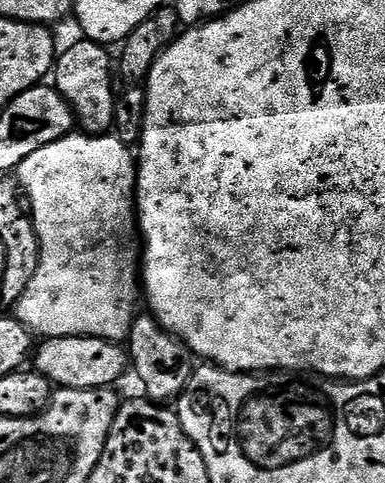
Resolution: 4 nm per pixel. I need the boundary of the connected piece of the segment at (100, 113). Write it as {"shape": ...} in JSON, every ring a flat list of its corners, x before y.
{"shape":[[80,40,56,54,51,77,61,98,73,108,80,132,86,135,105,135,114,128,113,116,117,106,113,77,109,74,109,57,105,54,108,52,106,46,99,45,96,41]]}

